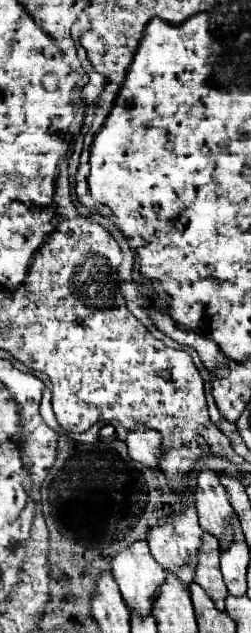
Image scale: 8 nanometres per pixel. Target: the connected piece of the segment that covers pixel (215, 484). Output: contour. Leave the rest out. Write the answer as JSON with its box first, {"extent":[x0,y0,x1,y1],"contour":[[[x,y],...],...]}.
{"extent":[196,468,232,546],"contour":[[[202,468],[196,478],[196,508],[202,530],[220,538],[220,546],[228,546],[230,534],[226,532],[226,514],[230,514],[232,506],[218,474],[208,468]]]}

